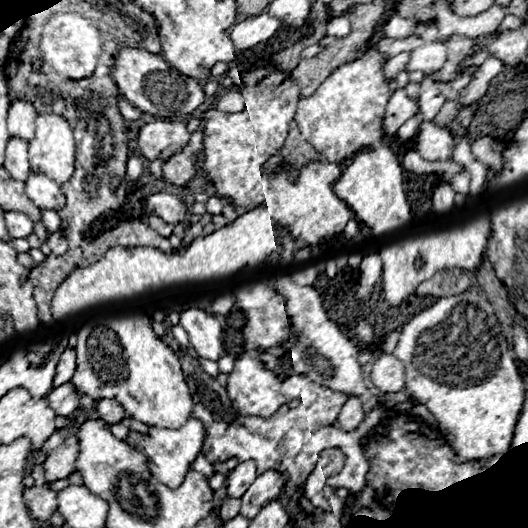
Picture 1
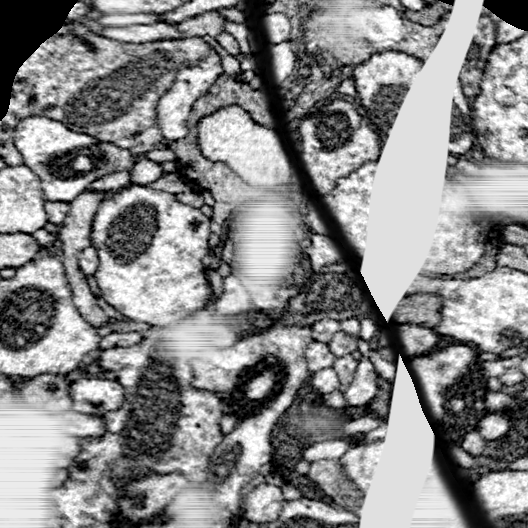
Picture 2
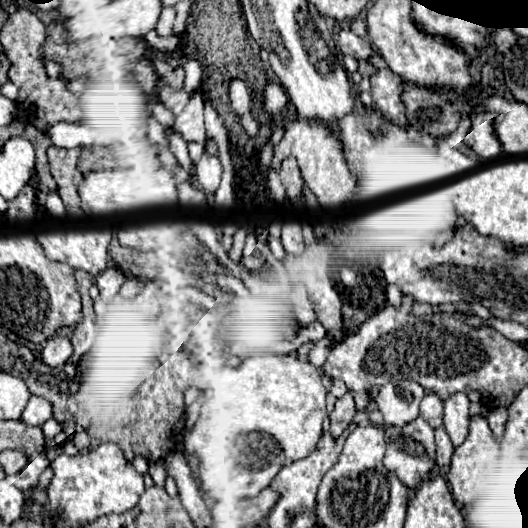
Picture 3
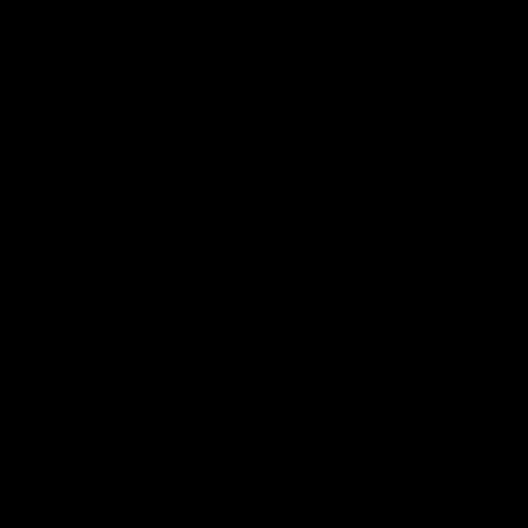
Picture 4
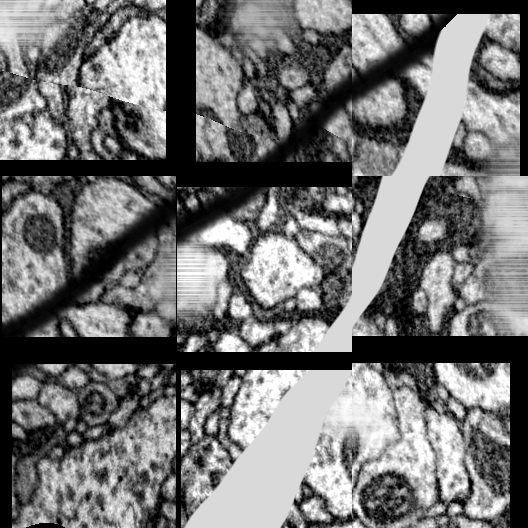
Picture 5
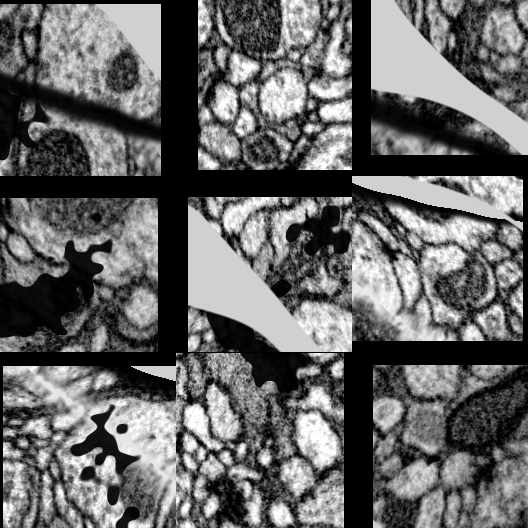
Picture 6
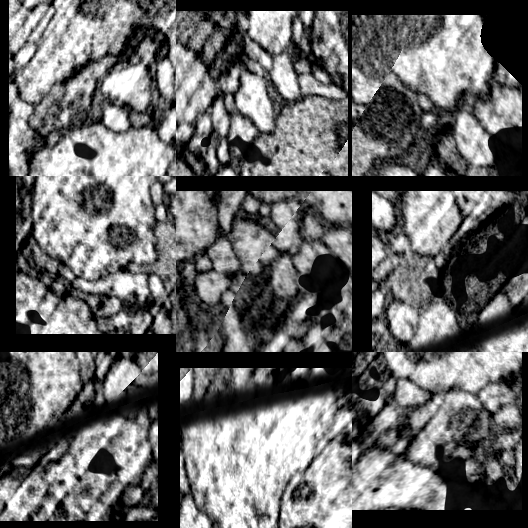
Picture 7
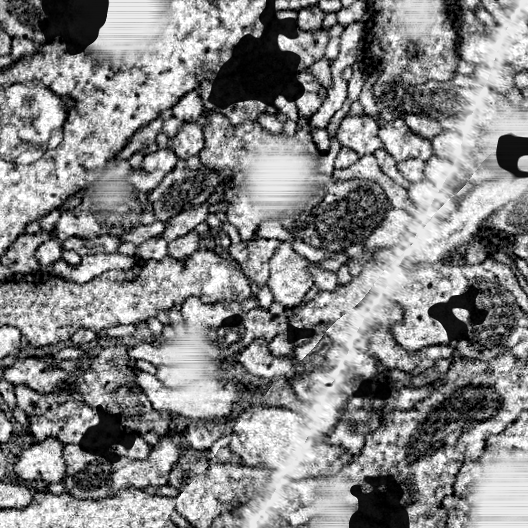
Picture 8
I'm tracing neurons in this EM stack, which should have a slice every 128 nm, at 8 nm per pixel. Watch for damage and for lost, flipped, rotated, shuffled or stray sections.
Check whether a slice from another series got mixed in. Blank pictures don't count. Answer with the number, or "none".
8

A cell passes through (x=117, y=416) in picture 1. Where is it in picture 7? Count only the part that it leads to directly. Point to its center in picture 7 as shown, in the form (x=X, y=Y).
(x=312, y=520)

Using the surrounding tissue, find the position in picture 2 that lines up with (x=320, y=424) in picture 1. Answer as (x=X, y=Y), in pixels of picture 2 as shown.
(x=174, y=471)

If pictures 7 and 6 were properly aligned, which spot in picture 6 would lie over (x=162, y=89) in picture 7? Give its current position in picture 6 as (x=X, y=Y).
(x=190, y=420)

